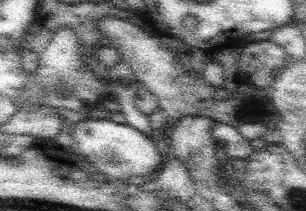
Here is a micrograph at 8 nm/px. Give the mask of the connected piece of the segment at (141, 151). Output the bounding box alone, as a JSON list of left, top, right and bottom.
[72,118,164,181]

